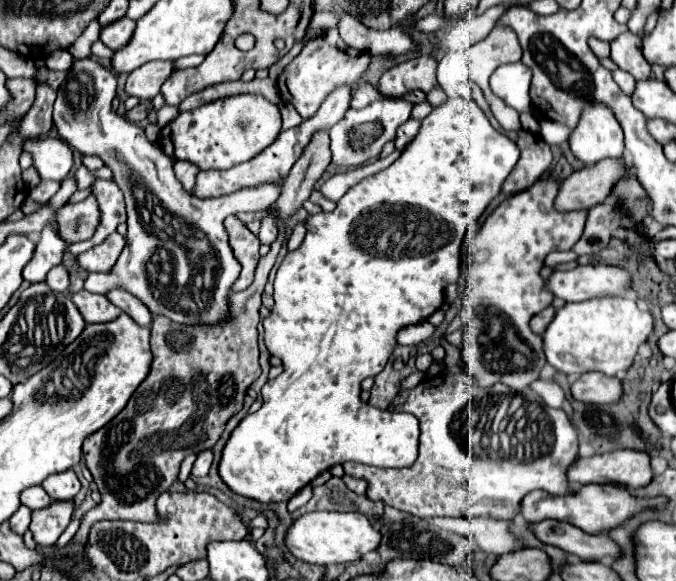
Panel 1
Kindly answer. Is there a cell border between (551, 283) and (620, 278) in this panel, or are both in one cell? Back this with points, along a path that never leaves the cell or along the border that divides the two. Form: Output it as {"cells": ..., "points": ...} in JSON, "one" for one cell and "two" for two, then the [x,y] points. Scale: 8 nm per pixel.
{"cells":"one","points":[[571,292],[602,277]]}

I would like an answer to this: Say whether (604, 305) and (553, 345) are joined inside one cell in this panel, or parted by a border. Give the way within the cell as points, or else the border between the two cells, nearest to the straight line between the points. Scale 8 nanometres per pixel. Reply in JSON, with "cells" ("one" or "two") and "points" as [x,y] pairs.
{"cells":"one","points":[[582,325]]}

